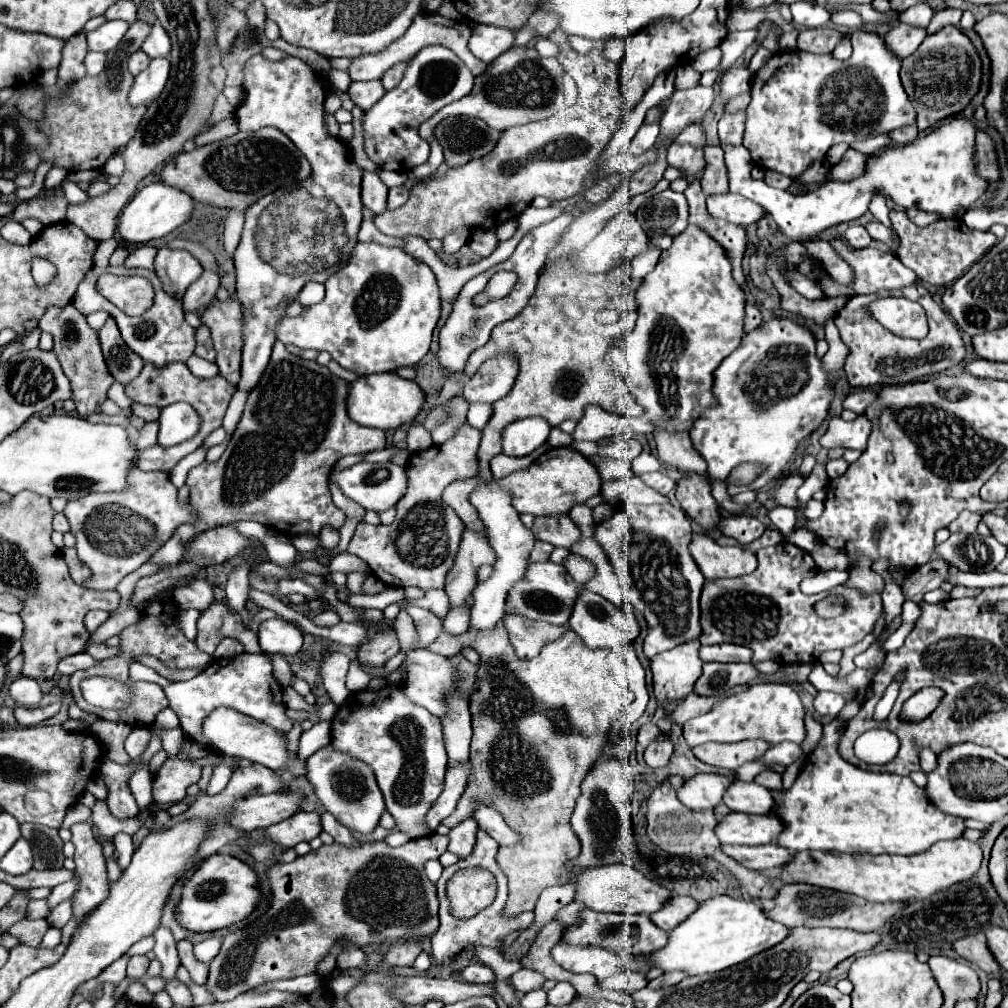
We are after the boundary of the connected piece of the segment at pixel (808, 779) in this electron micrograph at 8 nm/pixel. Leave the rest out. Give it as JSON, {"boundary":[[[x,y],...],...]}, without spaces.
{"boundary":[[[841,719],[825,725],[821,743],[809,753],[807,765],[797,775],[793,787],[773,793],[775,805],[769,813],[781,809],[781,817],[785,817],[785,833],[777,837],[777,845],[785,845],[789,851],[819,849],[861,855],[915,855],[941,839],[961,837],[965,829],[963,819],[945,815],[933,807],[923,789],[909,777],[861,771],[843,761],[837,753],[843,727],[845,723]]]}

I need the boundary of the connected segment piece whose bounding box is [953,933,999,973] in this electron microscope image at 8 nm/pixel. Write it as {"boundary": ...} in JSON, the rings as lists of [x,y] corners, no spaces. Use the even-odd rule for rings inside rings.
{"boundary":[[[983,933],[957,939],[953,943],[953,949],[957,951],[957,955],[961,955],[969,963],[981,967],[985,973],[999,973],[999,967],[997,967],[995,959],[993,959],[991,951],[987,949],[987,941],[985,941]]]}

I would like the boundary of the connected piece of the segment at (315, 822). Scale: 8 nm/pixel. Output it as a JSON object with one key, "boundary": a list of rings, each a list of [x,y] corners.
{"boundary":[[[297,811],[289,819],[275,823],[273,827],[265,829],[269,839],[283,849],[291,849],[301,841],[311,841],[315,839],[323,829],[321,829],[321,815],[317,811],[307,813],[307,811]]]}

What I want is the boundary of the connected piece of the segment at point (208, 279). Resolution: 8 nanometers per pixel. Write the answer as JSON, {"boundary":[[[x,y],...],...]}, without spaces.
{"boundary":[[[203,271],[203,275],[187,289],[183,297],[183,311],[185,313],[201,313],[207,309],[217,297],[219,289],[219,275],[213,271]]]}

